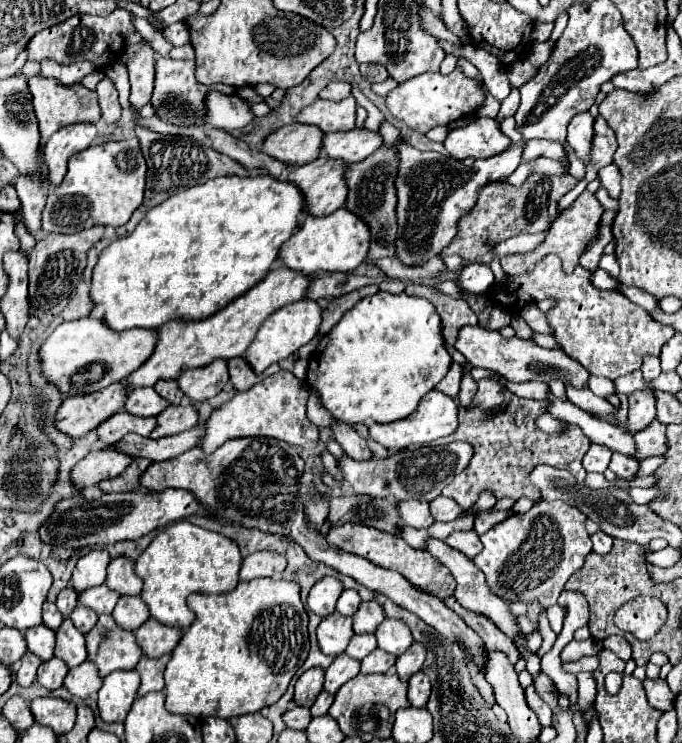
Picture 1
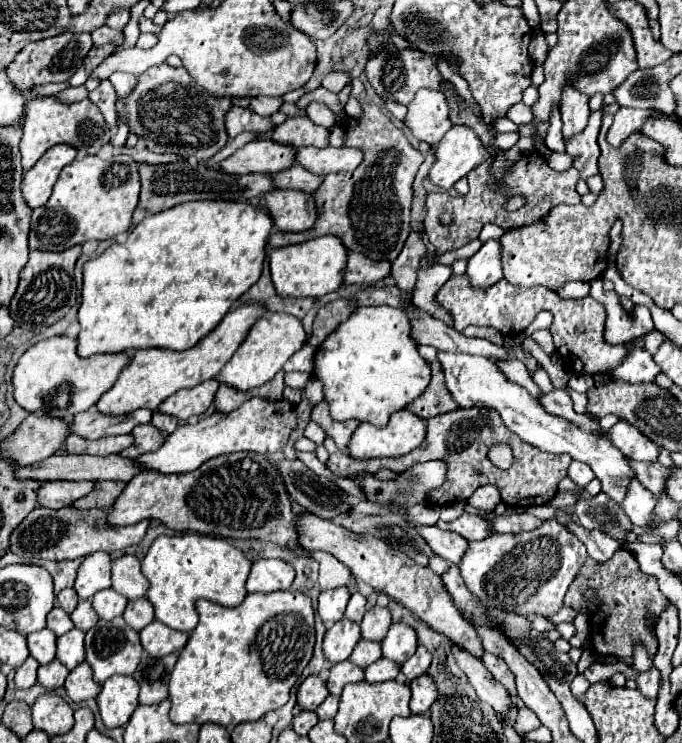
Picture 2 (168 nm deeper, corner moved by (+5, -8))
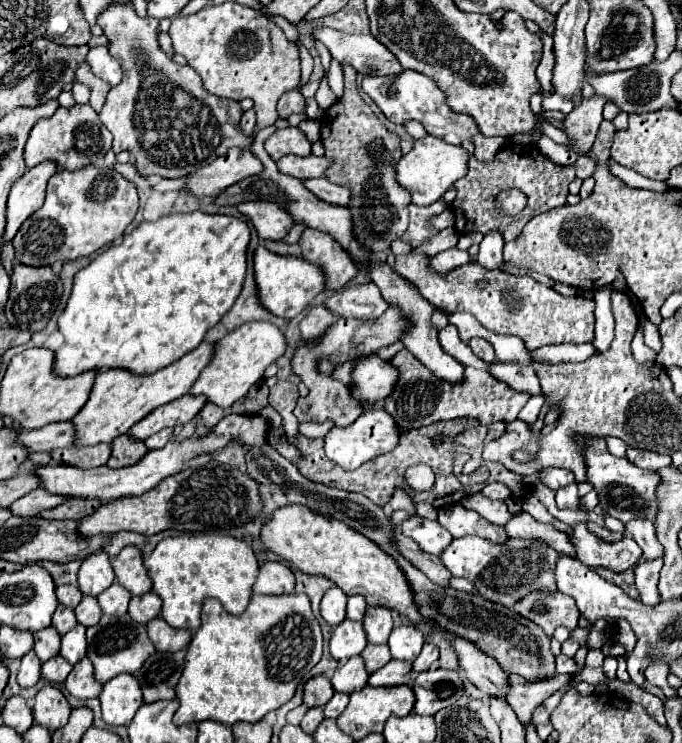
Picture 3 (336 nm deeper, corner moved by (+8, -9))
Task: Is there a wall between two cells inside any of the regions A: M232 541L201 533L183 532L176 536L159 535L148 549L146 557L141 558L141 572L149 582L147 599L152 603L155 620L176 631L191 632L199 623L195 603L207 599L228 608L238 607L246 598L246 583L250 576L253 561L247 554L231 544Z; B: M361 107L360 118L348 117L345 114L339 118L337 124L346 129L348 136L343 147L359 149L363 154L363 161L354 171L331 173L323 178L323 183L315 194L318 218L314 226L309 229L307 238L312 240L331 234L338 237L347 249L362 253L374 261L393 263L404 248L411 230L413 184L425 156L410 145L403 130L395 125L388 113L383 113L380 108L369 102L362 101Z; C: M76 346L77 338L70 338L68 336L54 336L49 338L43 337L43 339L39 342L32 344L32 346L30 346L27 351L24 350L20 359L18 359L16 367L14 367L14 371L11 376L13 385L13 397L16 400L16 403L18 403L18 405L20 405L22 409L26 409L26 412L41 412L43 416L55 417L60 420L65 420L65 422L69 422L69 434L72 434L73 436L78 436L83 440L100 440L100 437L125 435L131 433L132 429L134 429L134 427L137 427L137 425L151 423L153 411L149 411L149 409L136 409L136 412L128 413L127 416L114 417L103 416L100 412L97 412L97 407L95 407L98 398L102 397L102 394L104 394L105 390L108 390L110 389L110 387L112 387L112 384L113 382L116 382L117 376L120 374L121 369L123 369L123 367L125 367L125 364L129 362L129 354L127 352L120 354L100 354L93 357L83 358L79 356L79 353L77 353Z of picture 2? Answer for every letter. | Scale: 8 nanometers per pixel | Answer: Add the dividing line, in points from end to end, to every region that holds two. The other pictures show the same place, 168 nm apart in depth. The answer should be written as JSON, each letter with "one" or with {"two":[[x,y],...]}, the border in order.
{"A":"one","B":"one","C":{"two":[[94,406],[77,412],[68,421]]}}

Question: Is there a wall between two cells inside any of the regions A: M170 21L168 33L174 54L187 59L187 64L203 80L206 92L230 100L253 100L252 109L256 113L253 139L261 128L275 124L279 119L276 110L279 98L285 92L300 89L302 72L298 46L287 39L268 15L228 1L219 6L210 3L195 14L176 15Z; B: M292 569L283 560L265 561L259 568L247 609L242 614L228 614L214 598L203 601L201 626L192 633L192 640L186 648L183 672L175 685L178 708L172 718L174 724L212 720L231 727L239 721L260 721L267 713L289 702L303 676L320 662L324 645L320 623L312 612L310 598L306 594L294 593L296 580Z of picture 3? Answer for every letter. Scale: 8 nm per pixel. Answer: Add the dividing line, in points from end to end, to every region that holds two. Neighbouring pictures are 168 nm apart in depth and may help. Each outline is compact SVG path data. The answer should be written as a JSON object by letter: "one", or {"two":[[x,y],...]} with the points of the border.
{"A":"one","B":{"two":[[252,593],[273,594],[293,593]]}}

